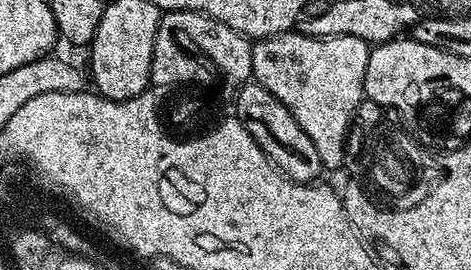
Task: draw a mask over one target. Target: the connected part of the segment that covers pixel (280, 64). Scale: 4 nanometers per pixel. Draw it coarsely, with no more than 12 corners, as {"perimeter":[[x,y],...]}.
{"perimeter":[[289,32],[252,42],[252,78],[325,171],[346,162],[370,44]]}

